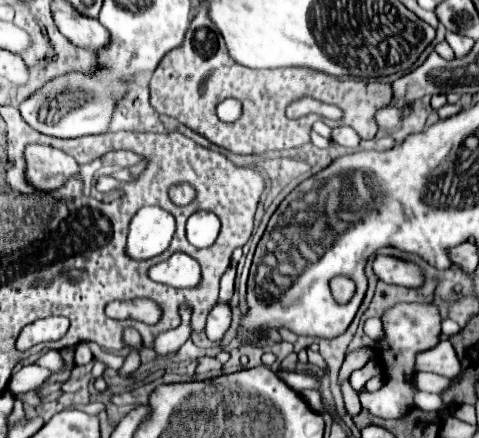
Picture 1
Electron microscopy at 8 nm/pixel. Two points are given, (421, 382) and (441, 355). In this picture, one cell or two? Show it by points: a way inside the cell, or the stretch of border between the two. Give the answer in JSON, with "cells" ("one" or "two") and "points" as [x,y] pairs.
{"cells":"two","points":[[417,371],[438,374],[440,376],[444,376],[452,380]]}

